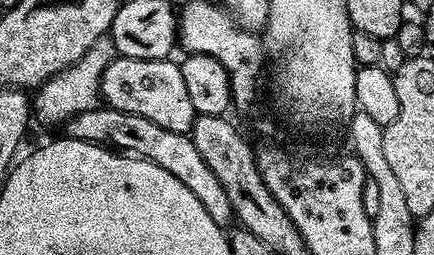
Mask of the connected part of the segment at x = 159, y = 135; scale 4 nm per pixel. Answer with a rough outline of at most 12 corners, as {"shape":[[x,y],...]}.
{"shape":[[110,107],[66,122],[65,133],[181,179],[209,219],[233,214],[225,187],[188,134]]}

